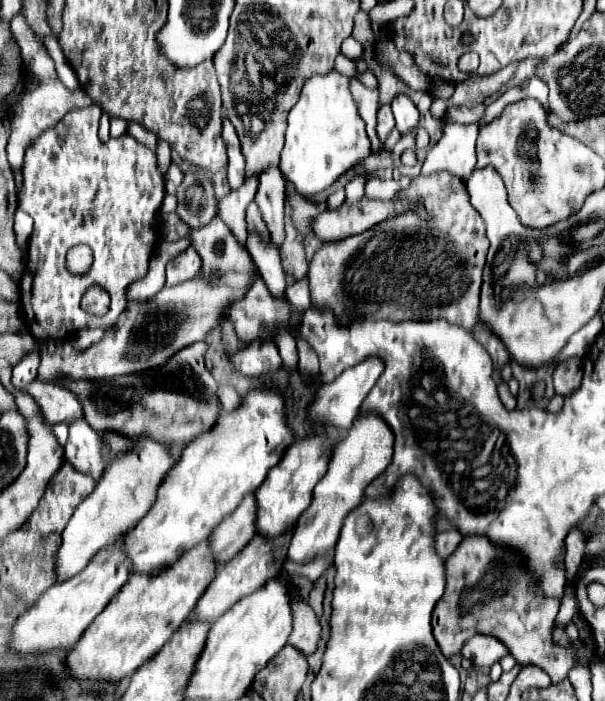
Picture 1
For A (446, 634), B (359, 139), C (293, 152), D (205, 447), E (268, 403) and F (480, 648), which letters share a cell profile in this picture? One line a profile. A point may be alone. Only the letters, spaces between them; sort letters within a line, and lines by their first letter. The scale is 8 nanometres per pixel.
A
B C
D E
F

